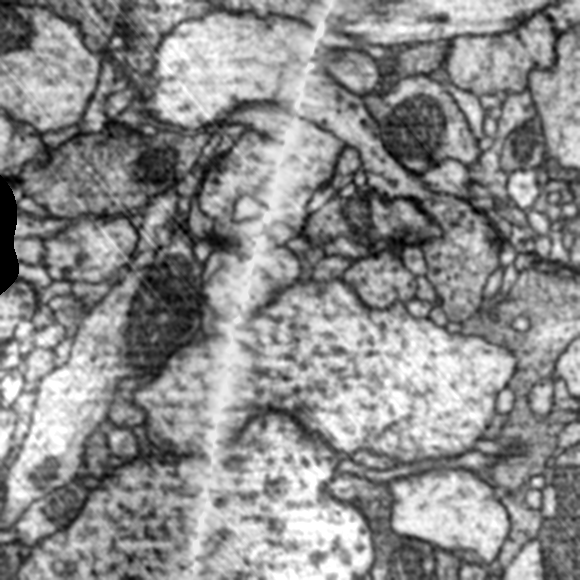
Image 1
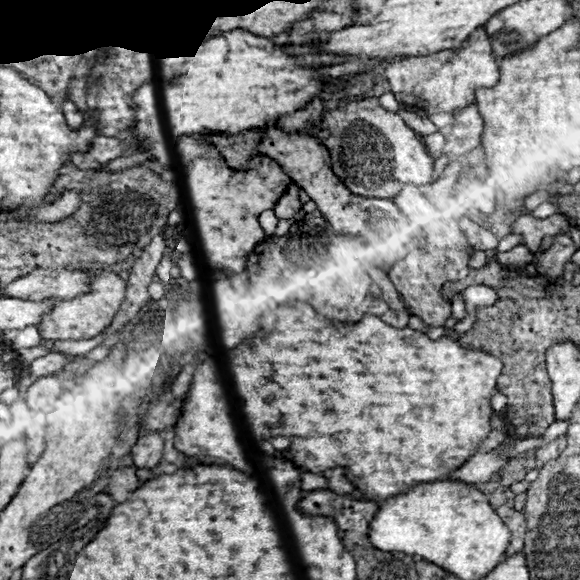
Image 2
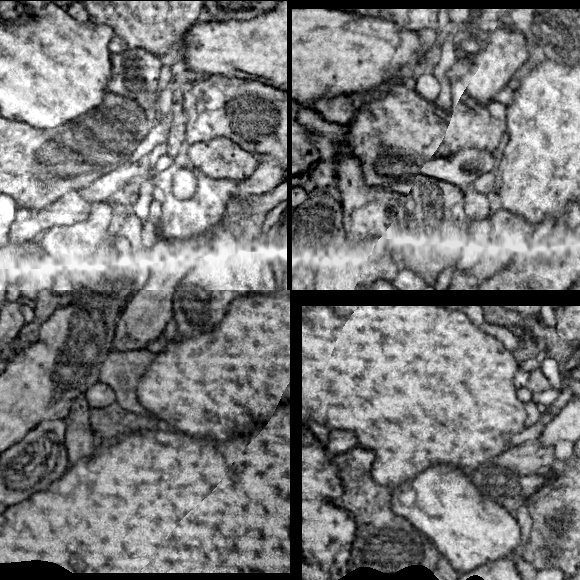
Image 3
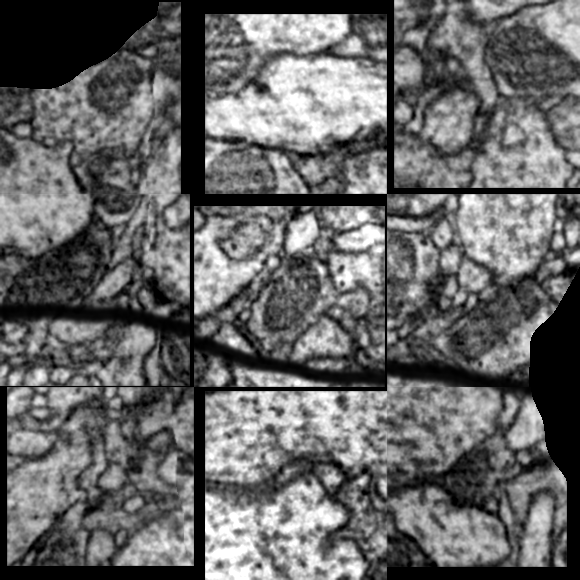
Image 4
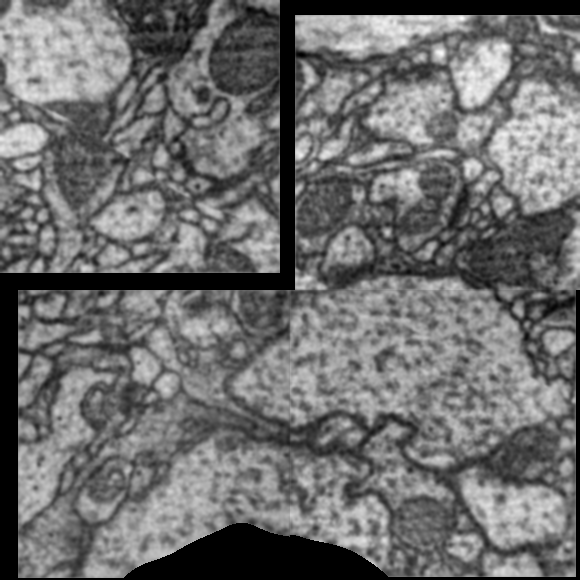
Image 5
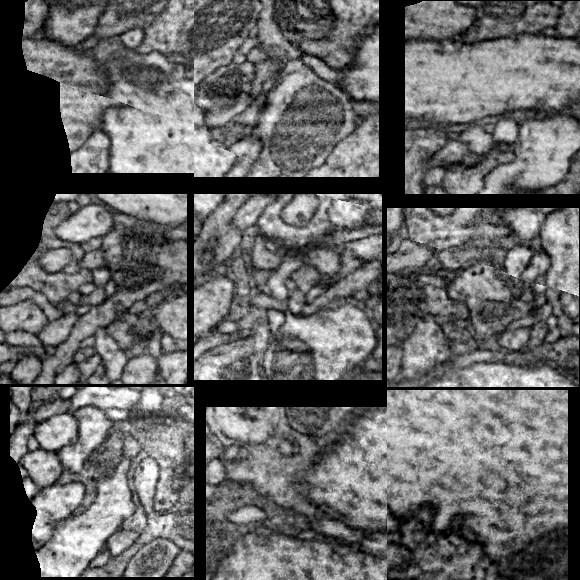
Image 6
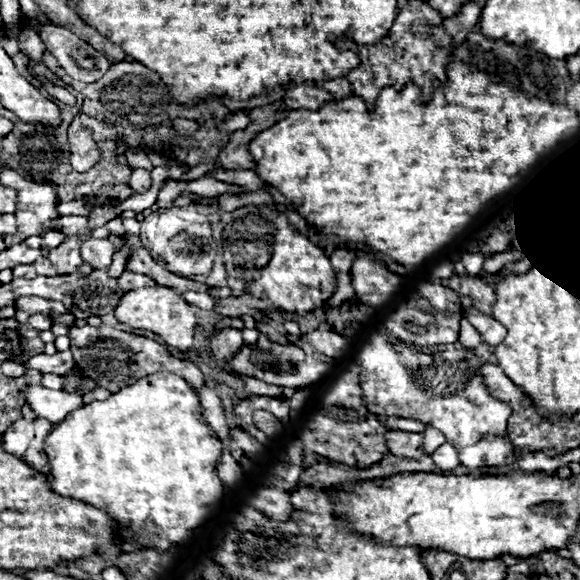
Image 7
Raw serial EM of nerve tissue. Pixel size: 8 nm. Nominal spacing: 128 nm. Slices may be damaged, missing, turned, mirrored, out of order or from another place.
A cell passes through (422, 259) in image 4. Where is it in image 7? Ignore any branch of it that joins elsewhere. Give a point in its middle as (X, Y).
(420, 311)

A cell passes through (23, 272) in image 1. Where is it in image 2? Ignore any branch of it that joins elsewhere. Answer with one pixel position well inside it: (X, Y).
(28, 338)

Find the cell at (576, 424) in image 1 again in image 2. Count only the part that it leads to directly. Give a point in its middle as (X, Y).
(549, 452)

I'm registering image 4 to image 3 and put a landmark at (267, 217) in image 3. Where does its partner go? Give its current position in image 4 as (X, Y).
(255, 286)

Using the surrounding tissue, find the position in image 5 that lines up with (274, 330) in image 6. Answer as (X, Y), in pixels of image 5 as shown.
(217, 246)

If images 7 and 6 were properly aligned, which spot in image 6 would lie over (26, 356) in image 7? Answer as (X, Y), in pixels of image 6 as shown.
(76, 266)

